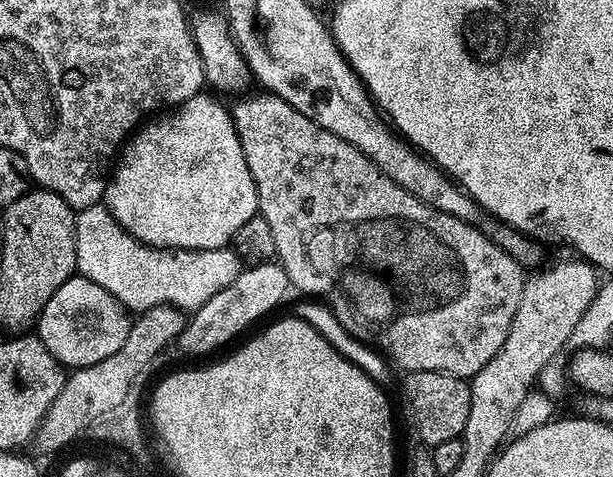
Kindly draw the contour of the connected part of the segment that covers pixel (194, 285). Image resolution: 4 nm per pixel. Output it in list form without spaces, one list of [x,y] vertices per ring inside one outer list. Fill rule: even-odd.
[[[105,204],[89,205],[77,214],[74,222],[74,238],[76,239],[77,272],[92,283],[104,287],[108,295],[112,295],[121,305],[130,311],[151,309],[157,305],[175,305],[183,311],[193,311],[204,307],[212,295],[224,291],[236,275],[244,268],[242,257],[233,248],[225,249],[158,249],[155,245],[146,245],[137,241],[116,219],[112,219]]]

